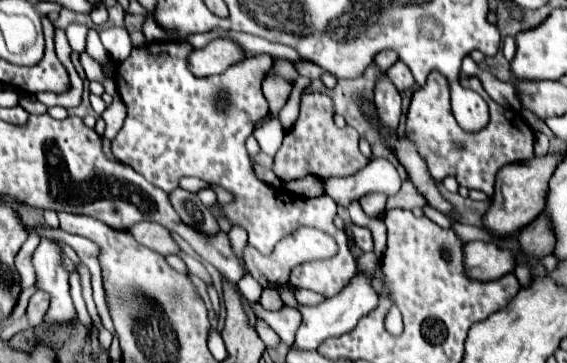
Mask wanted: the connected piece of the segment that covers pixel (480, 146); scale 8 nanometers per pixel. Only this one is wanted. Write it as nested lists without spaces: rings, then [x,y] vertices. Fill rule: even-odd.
[[[431,72],[425,86],[413,92],[411,106],[407,112],[407,138],[415,144],[415,148],[419,148],[419,154],[423,156],[423,160],[427,160],[427,168],[435,180],[441,182],[445,176],[453,176],[459,182],[459,186],[465,186],[469,190],[477,188],[483,190],[487,196],[491,196],[495,174],[501,166],[509,162],[531,160],[535,156],[533,154],[535,134],[519,112],[499,106],[485,92],[477,76],[465,76],[461,78],[461,84],[465,88],[475,90],[489,104],[491,112],[489,124],[479,132],[465,132],[453,116],[447,78],[439,72]]]

